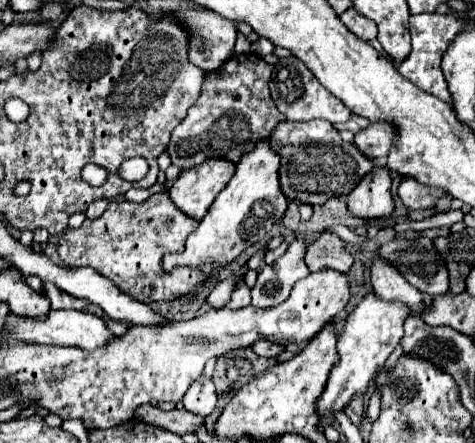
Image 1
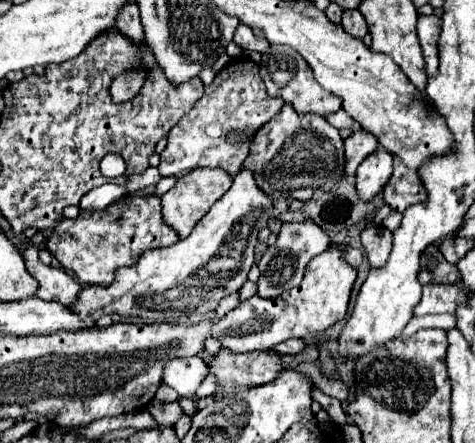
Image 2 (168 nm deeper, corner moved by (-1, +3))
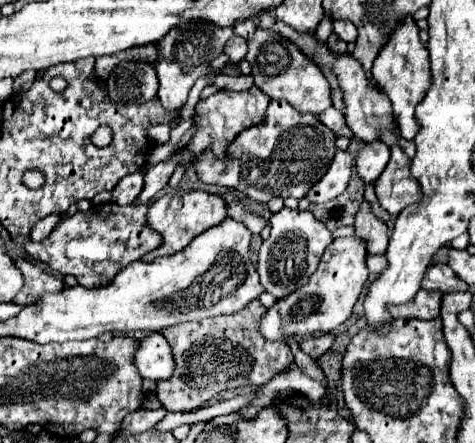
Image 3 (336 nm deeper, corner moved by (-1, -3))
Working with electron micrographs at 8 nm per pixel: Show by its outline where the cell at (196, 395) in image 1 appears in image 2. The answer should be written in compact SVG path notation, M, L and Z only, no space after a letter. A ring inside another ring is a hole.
M201 356L193 358L175 358L165 366L165 384L175 388L179 396L199 402L197 388L207 378L209 366Z

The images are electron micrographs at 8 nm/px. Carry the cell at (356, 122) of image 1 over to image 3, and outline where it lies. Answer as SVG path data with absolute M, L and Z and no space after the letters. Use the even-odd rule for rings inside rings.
M333 106L331 108L327 108L325 112L321 112L319 116L317 116L335 136L347 136L347 138L351 138L353 136L353 132L349 130L349 126L345 124L345 116L343 116L343 112L339 112L339 110L335 110Z

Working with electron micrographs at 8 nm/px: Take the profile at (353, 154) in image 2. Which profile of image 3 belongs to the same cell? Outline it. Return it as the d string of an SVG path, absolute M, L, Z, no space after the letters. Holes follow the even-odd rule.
M337 150L329 172L325 172L325 176L313 184L313 188L305 194L305 200L313 202L313 204L323 204L325 200L333 200L337 198L341 192L345 192L349 176L351 176L351 166L353 166L353 158L351 154L347 154L345 150Z

